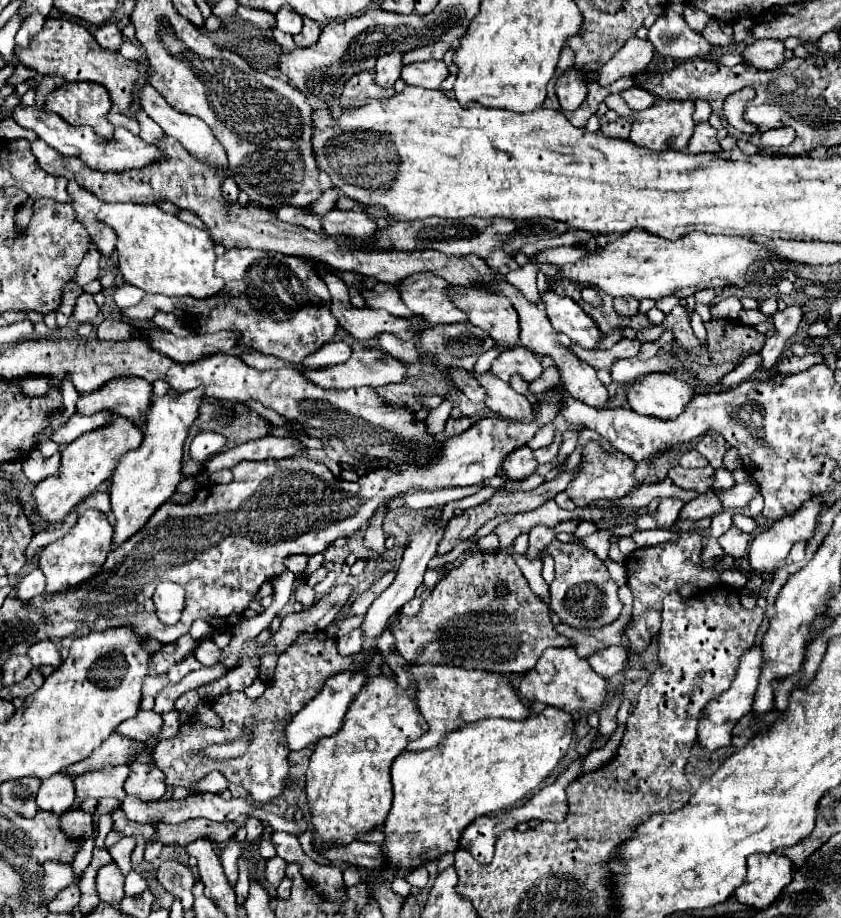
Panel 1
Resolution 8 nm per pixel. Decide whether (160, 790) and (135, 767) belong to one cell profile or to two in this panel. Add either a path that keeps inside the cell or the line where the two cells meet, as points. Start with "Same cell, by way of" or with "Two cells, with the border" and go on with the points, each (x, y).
Same cell, by way of (142, 789), (141, 775)

